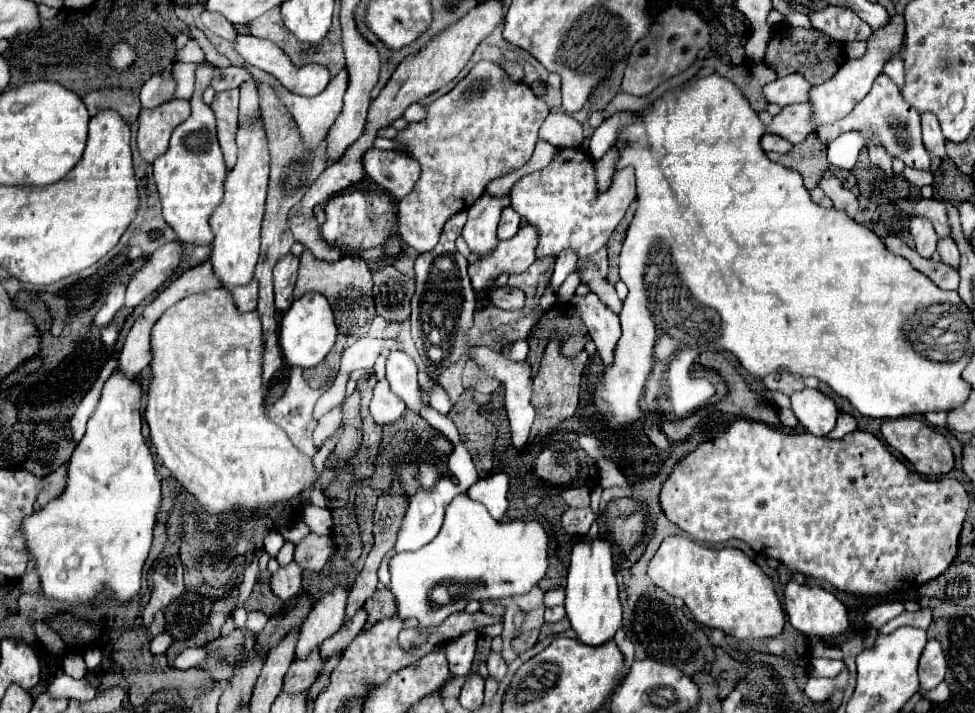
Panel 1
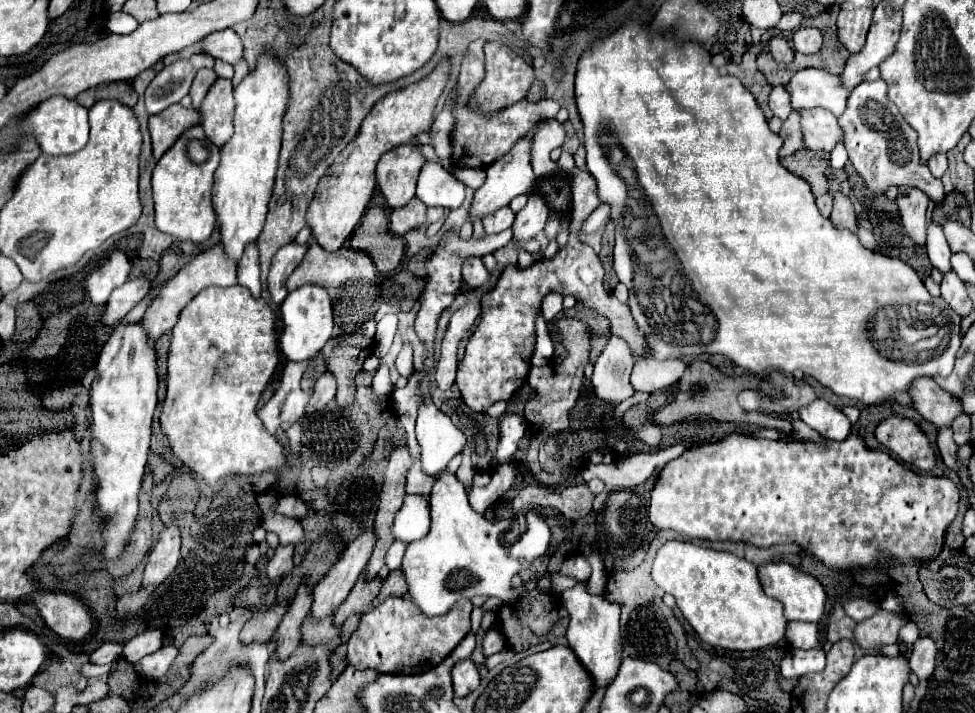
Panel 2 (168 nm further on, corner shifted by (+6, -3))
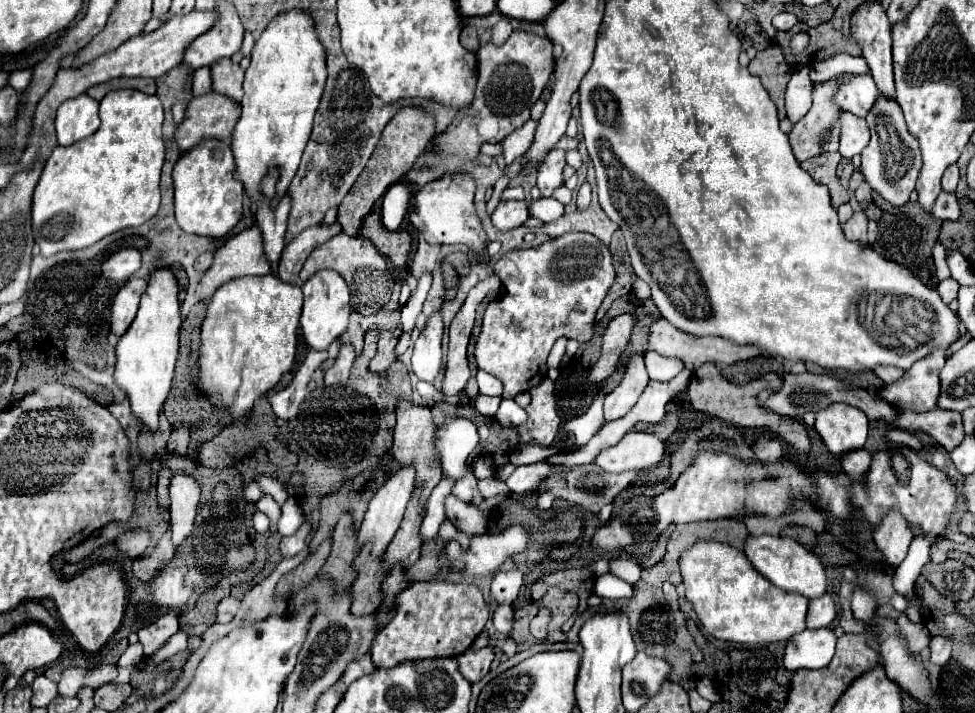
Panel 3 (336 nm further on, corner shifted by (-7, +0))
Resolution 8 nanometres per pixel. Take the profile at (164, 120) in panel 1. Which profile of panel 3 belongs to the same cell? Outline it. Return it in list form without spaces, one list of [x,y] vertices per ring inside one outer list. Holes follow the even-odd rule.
[[[215,91],[205,97],[193,97],[185,111],[185,119],[175,127],[179,151],[185,153],[207,137],[223,141],[229,139],[237,123],[237,115],[241,115],[239,105]]]

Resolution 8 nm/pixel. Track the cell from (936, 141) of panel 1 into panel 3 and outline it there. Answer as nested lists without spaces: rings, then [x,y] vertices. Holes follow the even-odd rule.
[[[953,163],[947,167],[945,175],[943,175],[943,191],[955,191],[959,181],[959,167]]]

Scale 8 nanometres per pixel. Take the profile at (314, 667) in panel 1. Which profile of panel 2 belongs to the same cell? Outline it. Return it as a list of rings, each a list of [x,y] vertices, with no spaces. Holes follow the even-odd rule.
[[[308,616],[302,624],[302,640],[316,646],[318,642],[326,642],[330,648],[336,648],[340,644],[340,628],[334,626],[334,616],[314,620]]]

